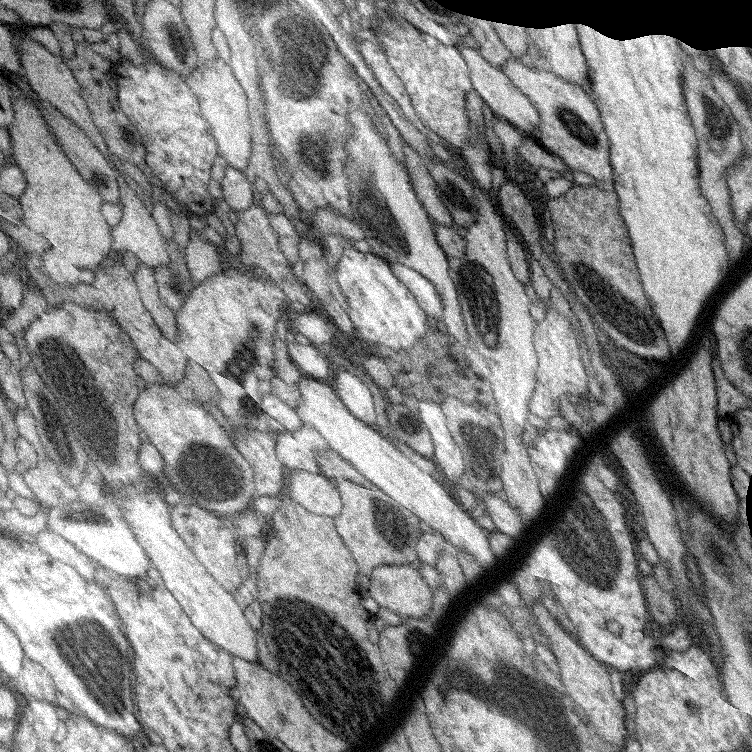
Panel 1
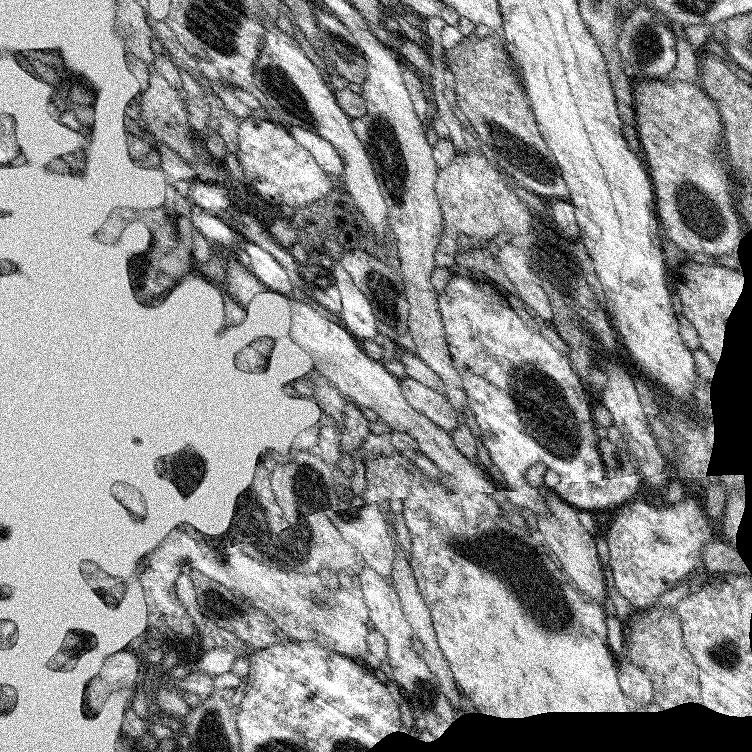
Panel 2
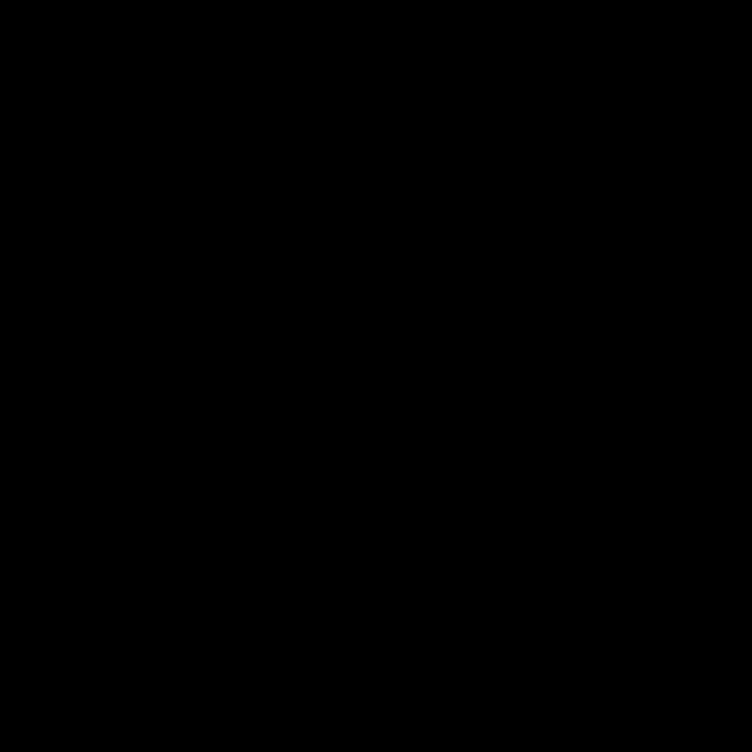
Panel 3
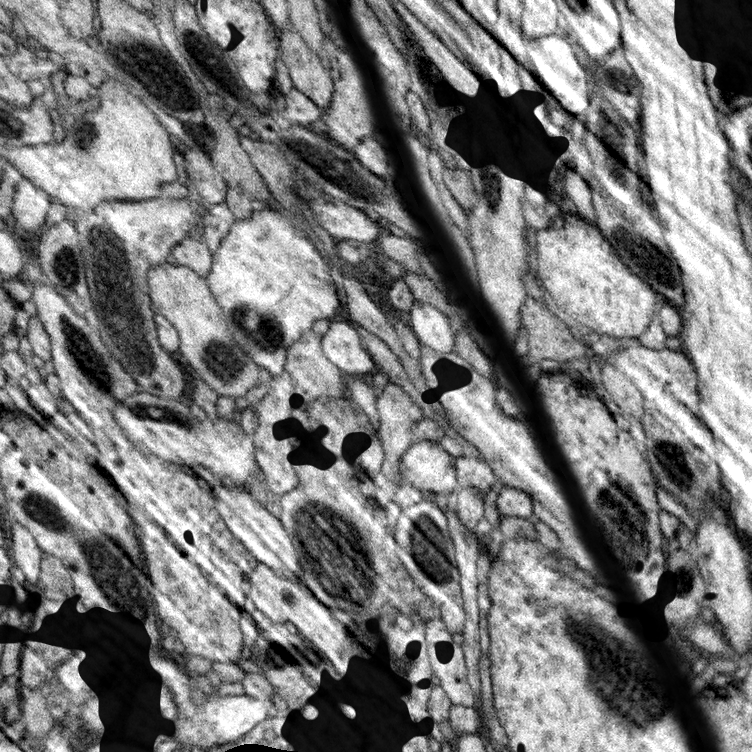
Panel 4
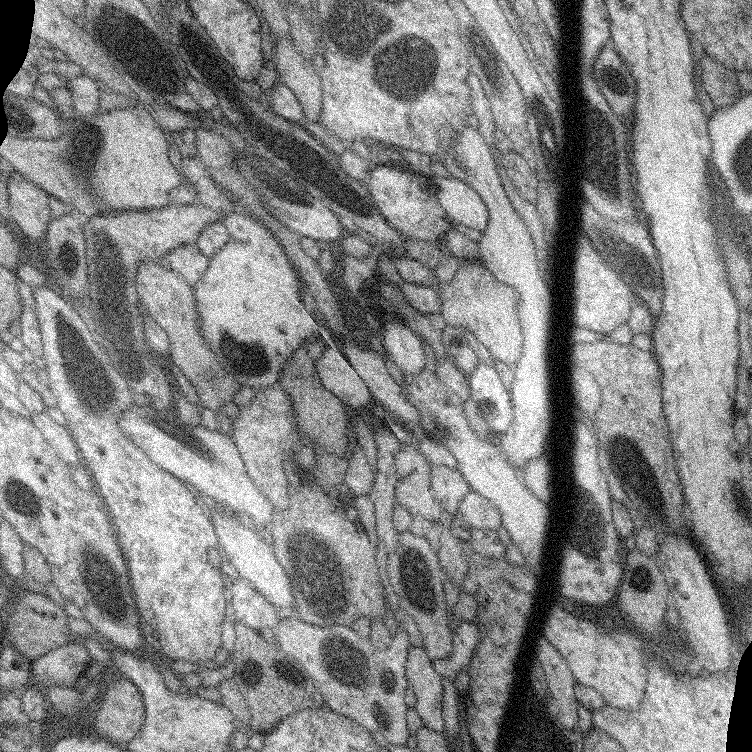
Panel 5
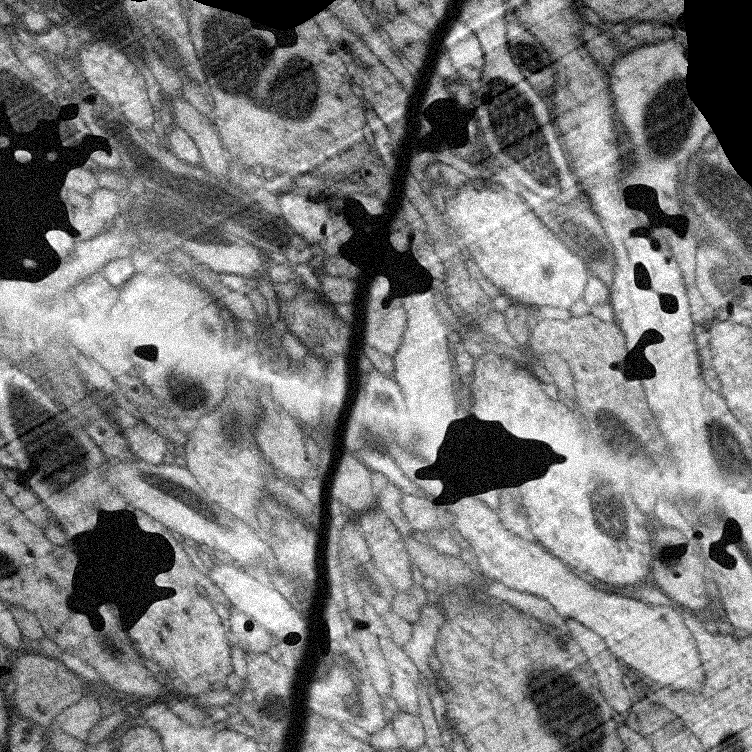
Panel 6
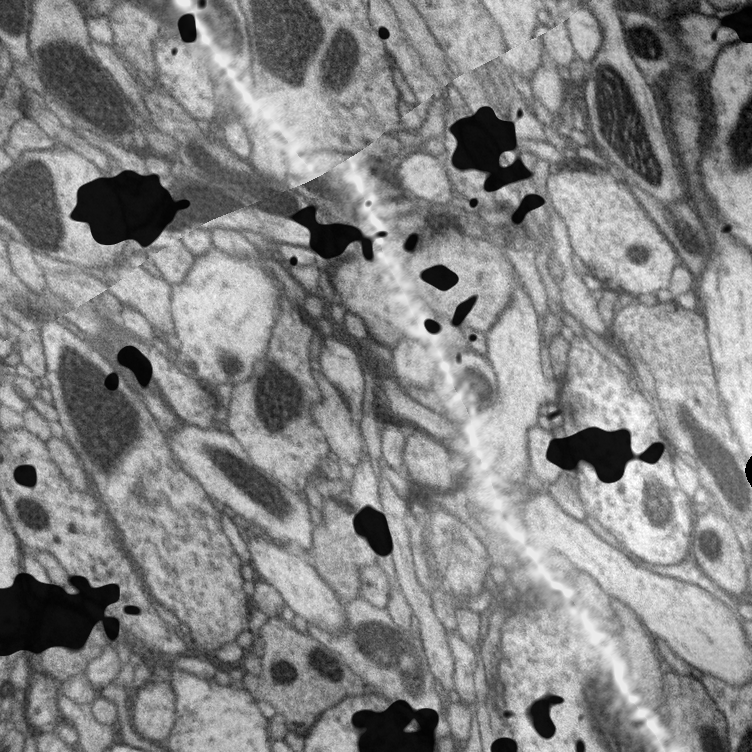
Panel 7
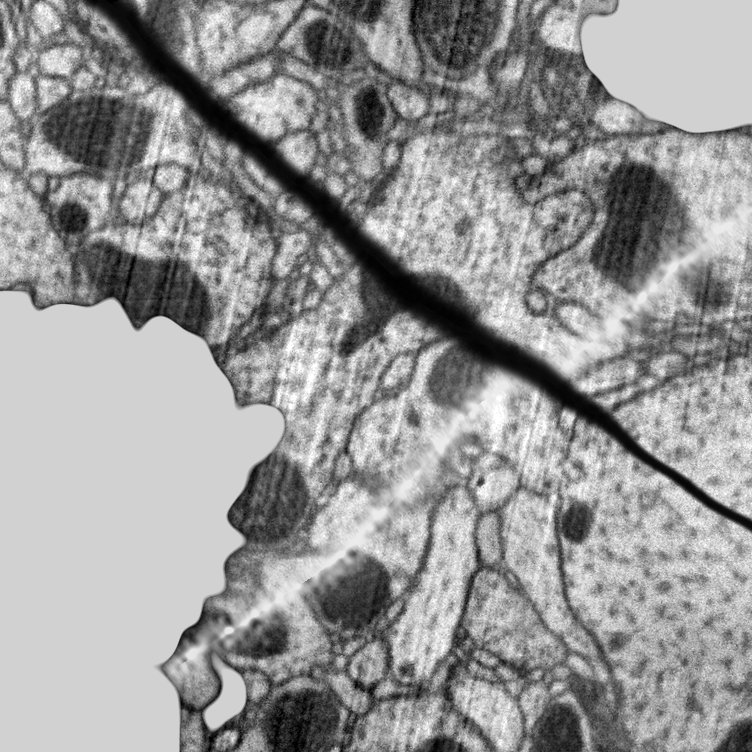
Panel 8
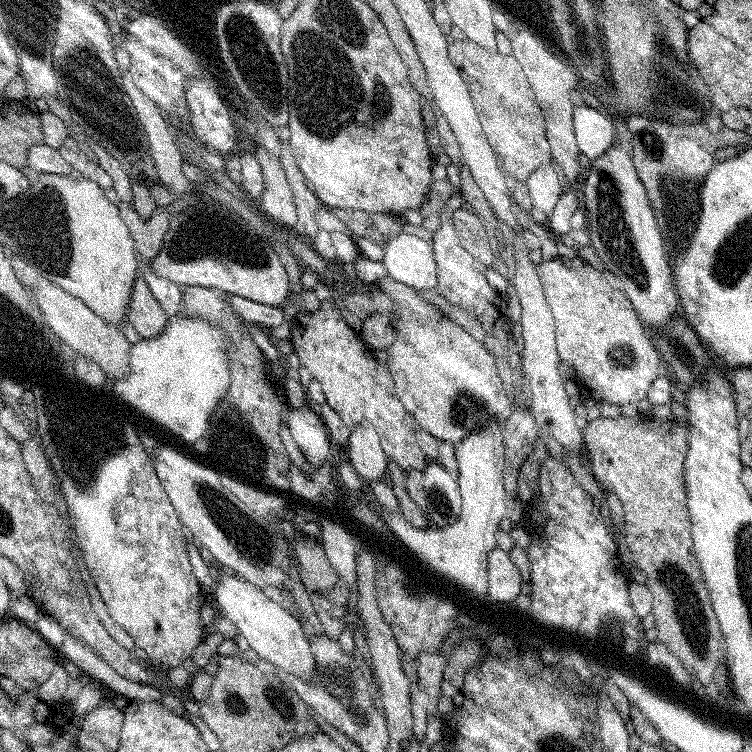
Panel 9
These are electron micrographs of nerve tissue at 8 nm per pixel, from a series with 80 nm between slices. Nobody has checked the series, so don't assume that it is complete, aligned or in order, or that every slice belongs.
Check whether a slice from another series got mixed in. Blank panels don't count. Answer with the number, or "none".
8

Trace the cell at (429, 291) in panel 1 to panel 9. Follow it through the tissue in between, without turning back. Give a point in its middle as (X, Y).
(411, 261)

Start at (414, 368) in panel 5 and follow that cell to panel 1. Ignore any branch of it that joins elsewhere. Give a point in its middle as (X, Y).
(351, 388)

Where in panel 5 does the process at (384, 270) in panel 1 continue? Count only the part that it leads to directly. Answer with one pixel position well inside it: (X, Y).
(408, 199)

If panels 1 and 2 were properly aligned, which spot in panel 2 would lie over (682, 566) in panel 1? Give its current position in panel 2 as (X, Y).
(635, 425)

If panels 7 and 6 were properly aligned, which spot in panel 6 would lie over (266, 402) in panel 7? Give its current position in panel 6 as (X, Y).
(223, 436)

